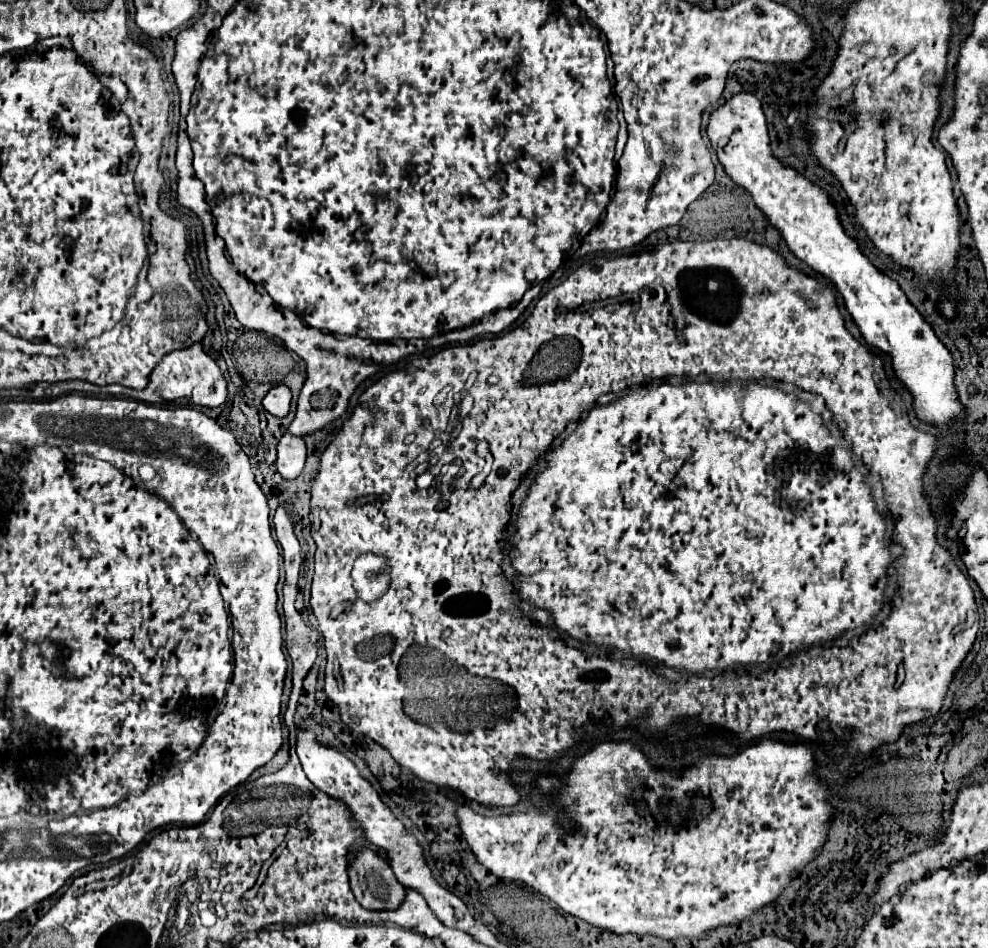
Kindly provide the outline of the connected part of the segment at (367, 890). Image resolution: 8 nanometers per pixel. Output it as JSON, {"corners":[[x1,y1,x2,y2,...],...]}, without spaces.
{"corners":[[359,849,349,865,349,881,355,899,369,911,395,911,405,899,405,887,395,879,389,863,371,849]]}

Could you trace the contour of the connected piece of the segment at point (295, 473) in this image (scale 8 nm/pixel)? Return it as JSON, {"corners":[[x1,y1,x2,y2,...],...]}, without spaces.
{"corners":[[285,433,279,443,277,443,277,471,285,477,285,479,295,479,299,477,299,473,305,467,305,457,307,457,307,449,301,437,295,437,291,433]]}

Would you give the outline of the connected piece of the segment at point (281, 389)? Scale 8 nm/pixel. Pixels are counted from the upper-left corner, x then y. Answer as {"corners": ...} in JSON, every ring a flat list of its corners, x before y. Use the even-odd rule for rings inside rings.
{"corners":[[285,385,271,387,263,397,263,407,275,417,285,417,289,413,289,403,291,403,291,389]]}

